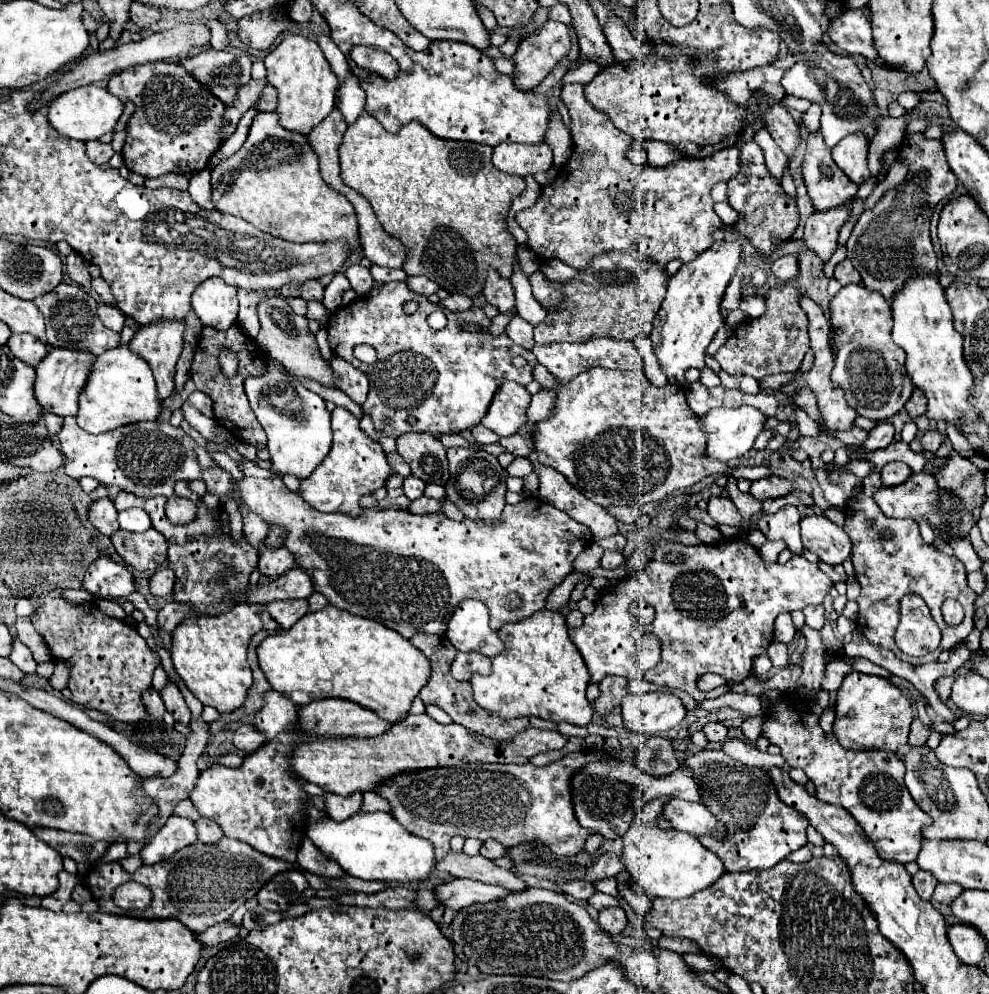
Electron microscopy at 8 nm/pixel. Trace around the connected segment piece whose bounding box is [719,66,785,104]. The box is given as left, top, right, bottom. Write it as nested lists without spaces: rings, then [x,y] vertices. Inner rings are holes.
[[[761,66],[745,72],[729,72],[729,78],[721,80],[721,94],[731,96],[733,102],[745,104],[747,98],[751,98],[751,90],[757,86],[763,86],[765,82],[779,82],[785,70],[779,70],[775,66]]]

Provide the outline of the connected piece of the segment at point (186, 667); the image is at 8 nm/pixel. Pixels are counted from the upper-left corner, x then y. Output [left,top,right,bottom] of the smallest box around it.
[171,604,279,712]

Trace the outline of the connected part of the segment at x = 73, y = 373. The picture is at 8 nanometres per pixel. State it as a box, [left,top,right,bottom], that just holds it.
[35,348,97,416]

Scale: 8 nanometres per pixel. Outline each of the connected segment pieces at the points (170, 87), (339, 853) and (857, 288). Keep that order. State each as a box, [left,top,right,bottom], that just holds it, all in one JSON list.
[[107,62,225,178],[307,812,435,884],[829,284,913,422]]

